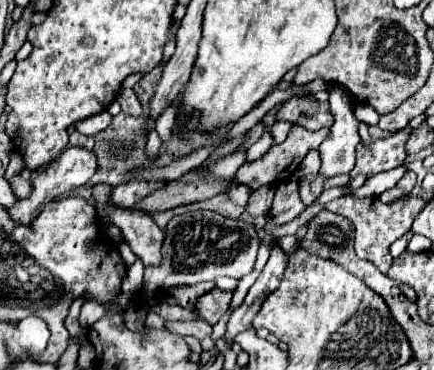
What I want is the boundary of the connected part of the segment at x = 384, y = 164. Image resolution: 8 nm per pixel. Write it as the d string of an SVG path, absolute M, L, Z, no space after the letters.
M410 127L404 131L398 131L386 139L372 141L370 147L364 147L362 143L356 147L356 165L350 171L350 177L366 175L372 177L382 171L390 171L394 167L404 165L408 153L404 151L404 145L408 141Z

